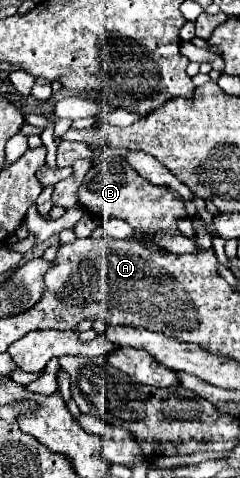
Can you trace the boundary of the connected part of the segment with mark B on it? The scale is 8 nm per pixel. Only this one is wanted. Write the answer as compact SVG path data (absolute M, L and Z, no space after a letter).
M107 154L99 164L89 168L77 194L79 194L79 204L87 212L103 218L121 218L131 228L147 236L153 236L159 230L177 228L177 222L187 216L185 204L177 194L173 194L165 186L151 184L139 172L135 172L133 166L129 166L127 162L115 160L113 154Z

